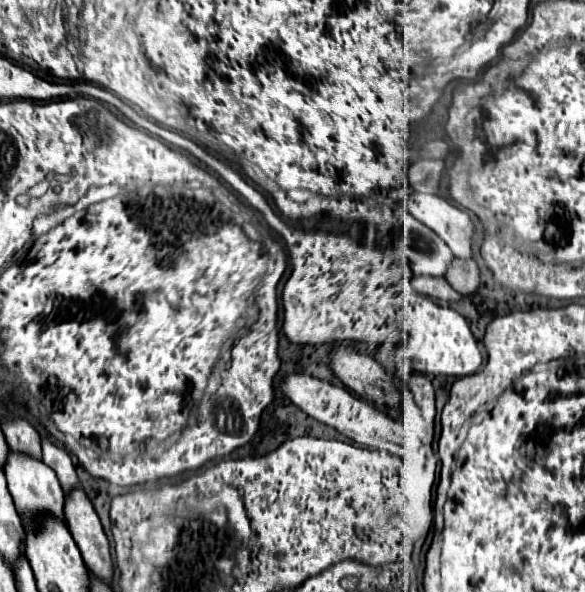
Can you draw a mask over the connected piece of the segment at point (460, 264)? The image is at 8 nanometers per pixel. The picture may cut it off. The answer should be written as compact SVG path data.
M455 258L451 270L447 270L445 280L459 292L459 294L475 294L479 288L479 268L473 260Z

